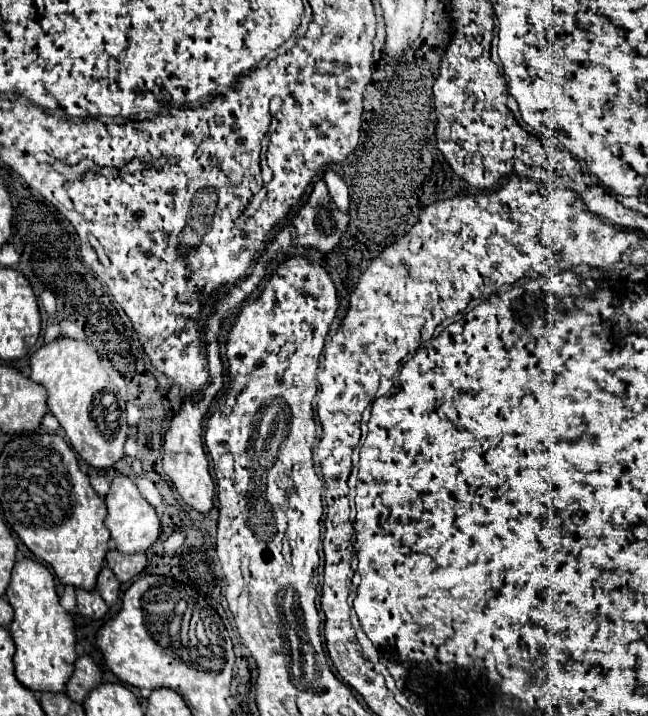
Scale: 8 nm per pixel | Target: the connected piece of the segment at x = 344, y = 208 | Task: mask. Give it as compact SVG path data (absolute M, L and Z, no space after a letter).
M327 171L327 173L325 173L325 183L327 183L329 195L331 195L331 199L335 201L335 205L338 206L338 209L344 213L349 213L349 190L347 185L343 183L343 179L341 179L335 171Z

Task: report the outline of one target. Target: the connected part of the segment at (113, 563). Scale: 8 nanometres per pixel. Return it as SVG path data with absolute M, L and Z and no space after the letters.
M111 549L105 555L105 563L111 567L111 571L117 575L117 579L121 583L127 583L143 571L143 567L147 565L147 557L145 557L145 553L127 555L127 553L121 553L117 549Z

